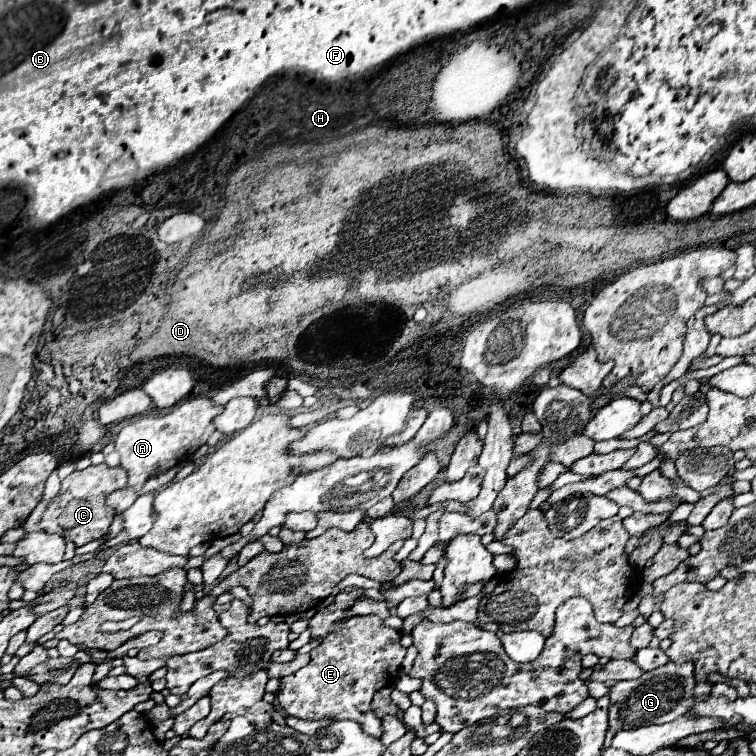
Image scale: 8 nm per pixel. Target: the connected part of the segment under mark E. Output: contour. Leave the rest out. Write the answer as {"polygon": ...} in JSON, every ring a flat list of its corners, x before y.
{"polygon":[[346,588,332,604,320,608,312,616,308,626,312,638,320,638,320,646,310,652,310,664,280,680,280,692,276,698,286,714,308,720,320,720,324,716,334,720,348,718,360,722,368,734,380,736,380,718,372,710,372,696,388,682,397,680,406,648,400,646,400,632,382,626,378,616,354,616,336,626,336,622,346,616,344,610,348,610,360,596,360,588]]}

